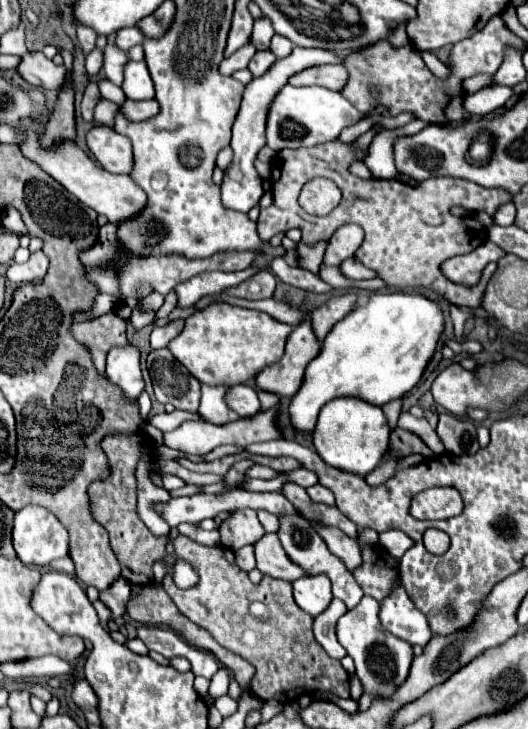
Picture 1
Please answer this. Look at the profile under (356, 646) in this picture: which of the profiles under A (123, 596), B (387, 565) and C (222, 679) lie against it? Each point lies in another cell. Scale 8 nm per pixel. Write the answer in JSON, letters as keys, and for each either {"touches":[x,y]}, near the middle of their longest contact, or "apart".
{"A":"apart","B":{"touches":[371,596]},"C":"apart"}

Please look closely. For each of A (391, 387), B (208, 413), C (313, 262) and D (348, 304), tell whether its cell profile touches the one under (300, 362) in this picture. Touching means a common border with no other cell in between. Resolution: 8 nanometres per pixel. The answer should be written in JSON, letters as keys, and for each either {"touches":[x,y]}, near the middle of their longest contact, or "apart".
{"A":{"touches":[304,369]},"B":"apart","C":"apart","D":{"touches":[313,331]}}

